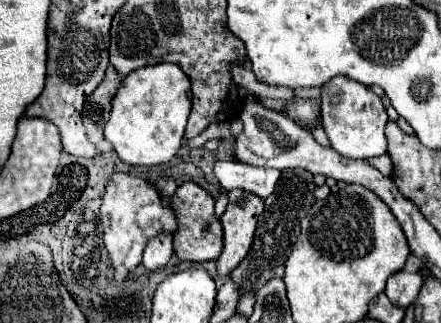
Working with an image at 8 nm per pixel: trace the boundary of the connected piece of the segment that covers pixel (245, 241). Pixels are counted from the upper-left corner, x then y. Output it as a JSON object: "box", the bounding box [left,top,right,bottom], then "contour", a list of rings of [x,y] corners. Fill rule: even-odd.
{"box":[217,190,263,276],"contour":[[[231,190],[227,192],[227,198],[227,210],[221,216],[225,242],[217,260],[217,272],[221,276],[231,274],[239,266],[239,260],[247,256],[257,228],[257,218],[263,212],[263,200],[251,192]]]}

